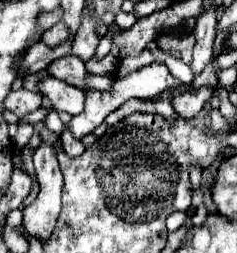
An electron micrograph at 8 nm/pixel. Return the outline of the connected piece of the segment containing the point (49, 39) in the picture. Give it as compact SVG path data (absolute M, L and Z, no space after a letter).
M57 23L57 25L53 25L51 29L47 29L45 33L43 33L43 43L45 45L49 45L49 47L57 47L57 45L61 45L65 39L67 39L67 35L69 35L69 29L67 29L67 25L65 23Z

